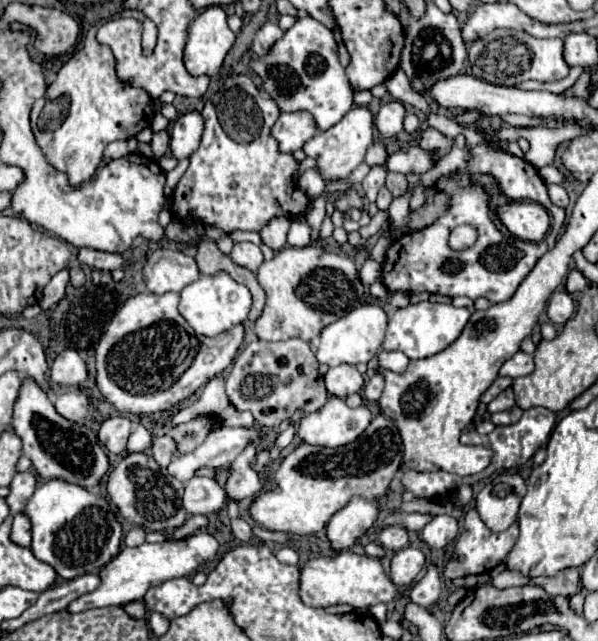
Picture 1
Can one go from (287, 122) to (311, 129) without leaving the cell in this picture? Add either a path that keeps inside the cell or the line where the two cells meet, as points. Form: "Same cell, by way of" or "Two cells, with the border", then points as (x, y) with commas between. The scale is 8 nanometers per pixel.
Same cell, by way of (299, 123)

